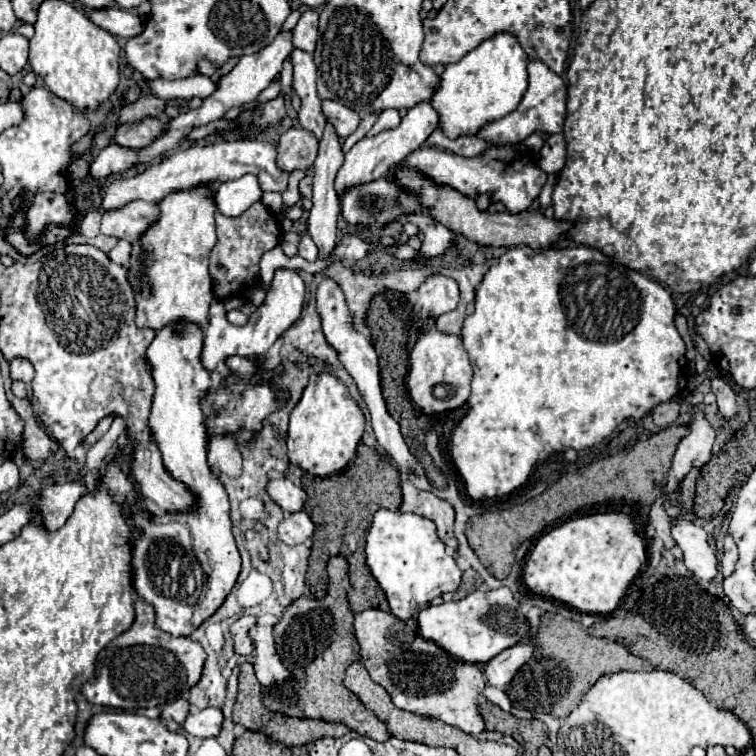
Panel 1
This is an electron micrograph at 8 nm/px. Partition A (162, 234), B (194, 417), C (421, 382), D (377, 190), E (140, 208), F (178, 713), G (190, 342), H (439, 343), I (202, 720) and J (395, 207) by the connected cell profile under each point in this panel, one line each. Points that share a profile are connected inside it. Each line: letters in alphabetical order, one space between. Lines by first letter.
A
B G
C H
D J
E
F
I

